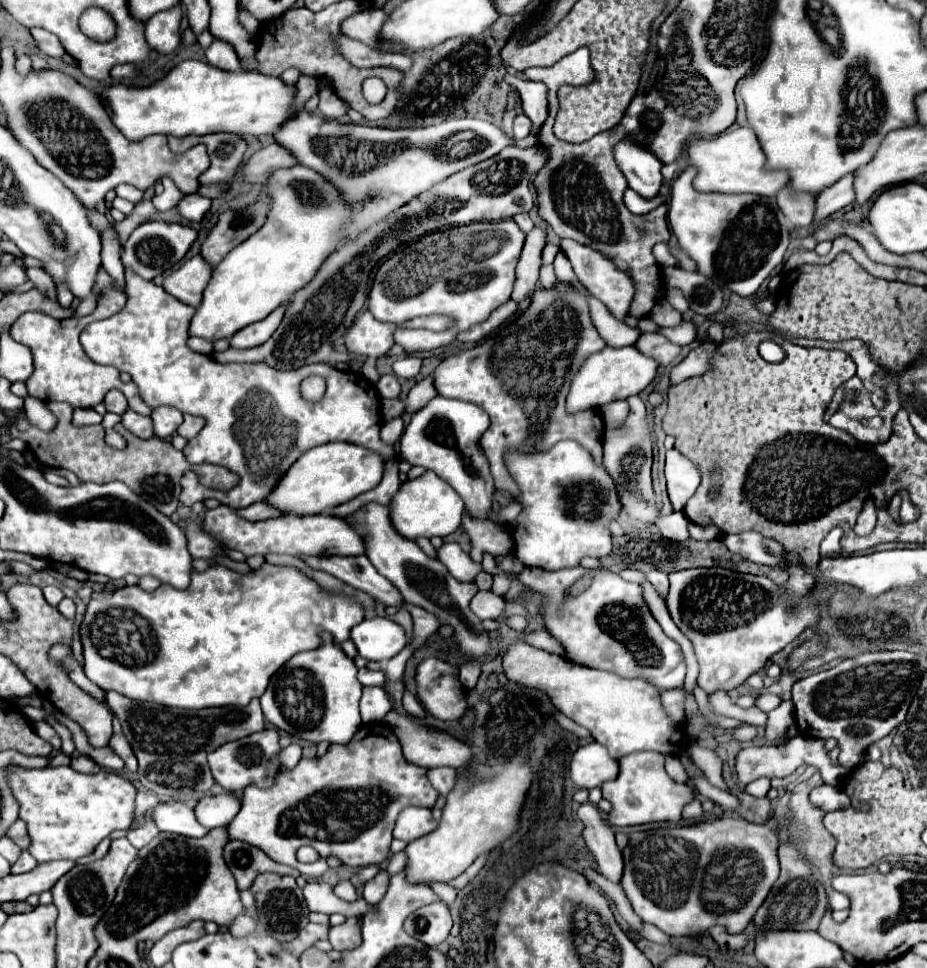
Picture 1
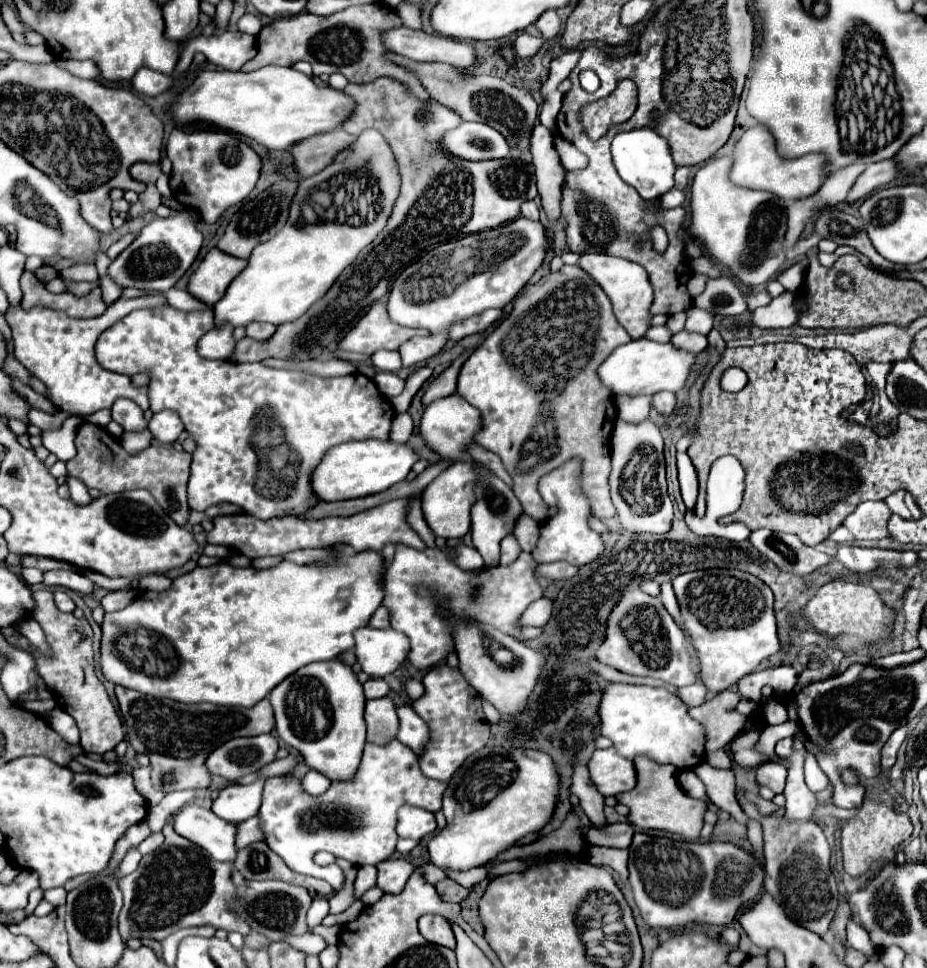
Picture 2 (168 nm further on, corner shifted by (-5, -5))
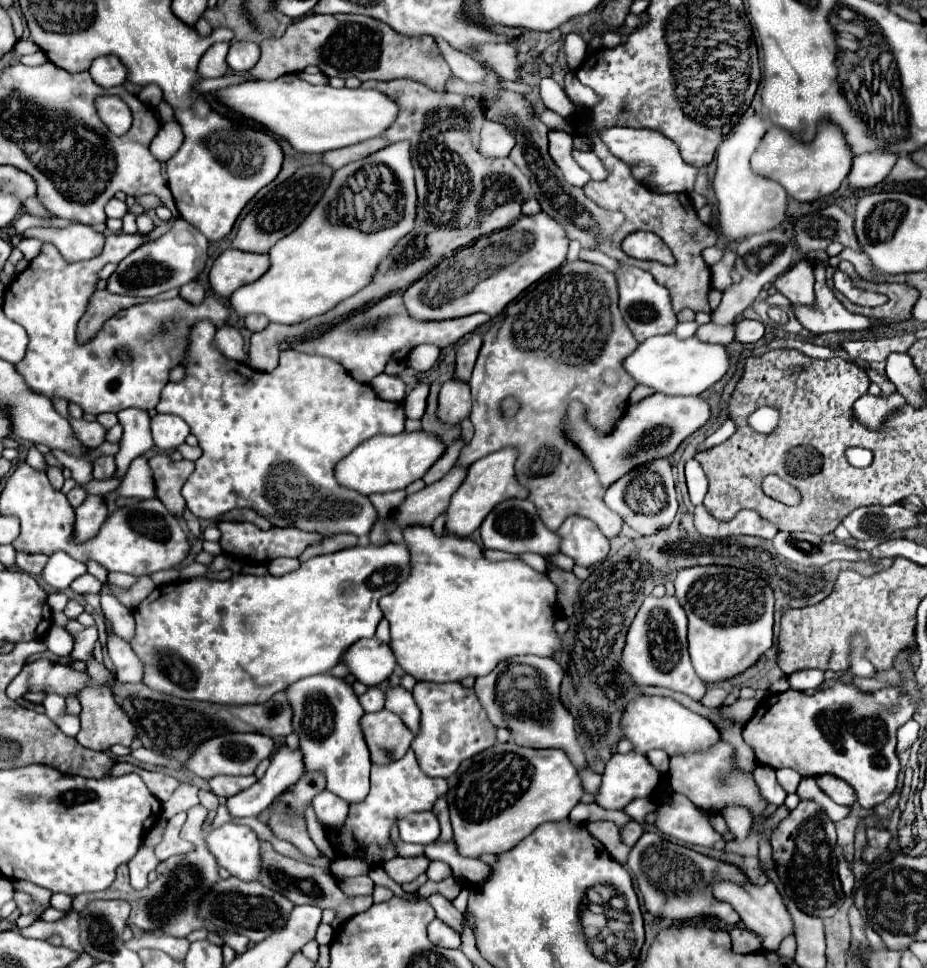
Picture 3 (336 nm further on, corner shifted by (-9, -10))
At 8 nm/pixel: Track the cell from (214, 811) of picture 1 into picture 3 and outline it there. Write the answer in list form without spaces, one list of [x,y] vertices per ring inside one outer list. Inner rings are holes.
[[[288,746],[280,748],[272,760],[270,768],[266,770],[264,778],[252,784],[248,790],[238,792],[236,796],[230,796],[226,800],[226,808],[230,816],[234,818],[256,818],[266,808],[272,806],[272,802],[292,784],[300,780],[304,774],[302,768],[302,754],[300,750],[290,750]]]

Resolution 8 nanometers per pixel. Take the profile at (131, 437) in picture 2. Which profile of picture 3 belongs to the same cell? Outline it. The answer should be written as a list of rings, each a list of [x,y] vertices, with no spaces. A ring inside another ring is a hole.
[[[144,456],[136,458],[128,472],[122,478],[122,484],[118,486],[118,494],[108,494],[106,504],[108,510],[112,512],[116,508],[118,498],[154,498],[154,482],[152,482],[152,472],[148,468],[148,460]]]

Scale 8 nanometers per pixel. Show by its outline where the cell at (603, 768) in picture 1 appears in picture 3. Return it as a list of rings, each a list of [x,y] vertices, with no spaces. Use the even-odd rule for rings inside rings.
[[[616,752],[606,762],[598,804],[608,810],[622,810],[628,802],[650,796],[658,780],[658,770],[650,766],[646,756]]]

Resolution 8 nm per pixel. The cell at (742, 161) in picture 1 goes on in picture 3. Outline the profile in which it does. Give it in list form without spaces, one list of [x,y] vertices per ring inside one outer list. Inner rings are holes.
[[[820,124],[818,136],[812,144],[802,144],[786,134],[786,130],[770,126],[762,136],[762,144],[750,158],[750,166],[758,176],[778,182],[786,194],[798,202],[812,202],[834,194],[846,178],[846,172],[850,172],[850,164],[852,152],[848,150],[848,144],[842,140],[842,134],[838,128],[834,128],[834,124]]]

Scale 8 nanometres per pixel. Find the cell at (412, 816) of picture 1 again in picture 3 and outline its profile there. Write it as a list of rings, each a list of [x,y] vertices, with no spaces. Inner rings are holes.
[[[414,812],[400,824],[400,840],[412,844],[432,844],[440,836],[440,824],[434,812]]]

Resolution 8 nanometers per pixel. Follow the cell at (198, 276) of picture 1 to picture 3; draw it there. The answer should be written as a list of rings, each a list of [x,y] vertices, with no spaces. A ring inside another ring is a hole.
[[[228,248],[212,264],[208,274],[210,288],[216,296],[228,298],[236,288],[258,280],[268,270],[266,254],[248,254]]]

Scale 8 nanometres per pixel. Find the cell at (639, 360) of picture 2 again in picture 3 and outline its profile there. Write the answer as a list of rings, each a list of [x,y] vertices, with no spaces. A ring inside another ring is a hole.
[[[674,334],[654,336],[642,342],[622,366],[632,376],[636,384],[654,388],[666,396],[696,396],[716,384],[728,370],[728,354],[720,344],[706,344],[694,336],[688,340],[678,340]]]

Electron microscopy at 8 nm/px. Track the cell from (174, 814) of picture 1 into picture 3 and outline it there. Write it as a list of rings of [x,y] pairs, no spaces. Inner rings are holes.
[[[234,822],[218,828],[208,826],[204,830],[204,842],[218,866],[226,868],[232,876],[240,880],[258,880],[260,840],[252,828]]]

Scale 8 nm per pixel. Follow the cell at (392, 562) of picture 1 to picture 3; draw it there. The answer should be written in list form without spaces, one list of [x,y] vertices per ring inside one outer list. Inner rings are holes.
[[[518,656],[512,660],[502,660],[490,674],[476,678],[474,690],[486,706],[488,718],[496,728],[508,728],[516,744],[528,748],[560,748],[578,768],[584,792],[598,796],[600,790],[600,774],[588,768],[586,756],[578,746],[574,720],[562,708],[558,700],[558,688],[562,682],[562,668],[556,660],[544,656]]]

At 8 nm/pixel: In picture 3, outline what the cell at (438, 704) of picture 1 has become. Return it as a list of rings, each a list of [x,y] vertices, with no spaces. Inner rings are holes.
[[[418,682],[412,694],[422,712],[420,734],[414,738],[412,750],[416,752],[424,774],[432,778],[448,778],[464,760],[494,746],[496,726],[490,724],[486,710],[472,688],[464,688],[460,682]]]

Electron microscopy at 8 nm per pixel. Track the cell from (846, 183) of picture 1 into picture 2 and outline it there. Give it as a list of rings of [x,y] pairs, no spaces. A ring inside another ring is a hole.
[[[884,159],[884,161],[868,165],[868,169],[858,177],[854,187],[850,189],[846,203],[856,203],[856,201],[866,199],[880,185],[894,181],[898,177],[898,173],[900,173],[900,167],[898,167],[896,159]]]

